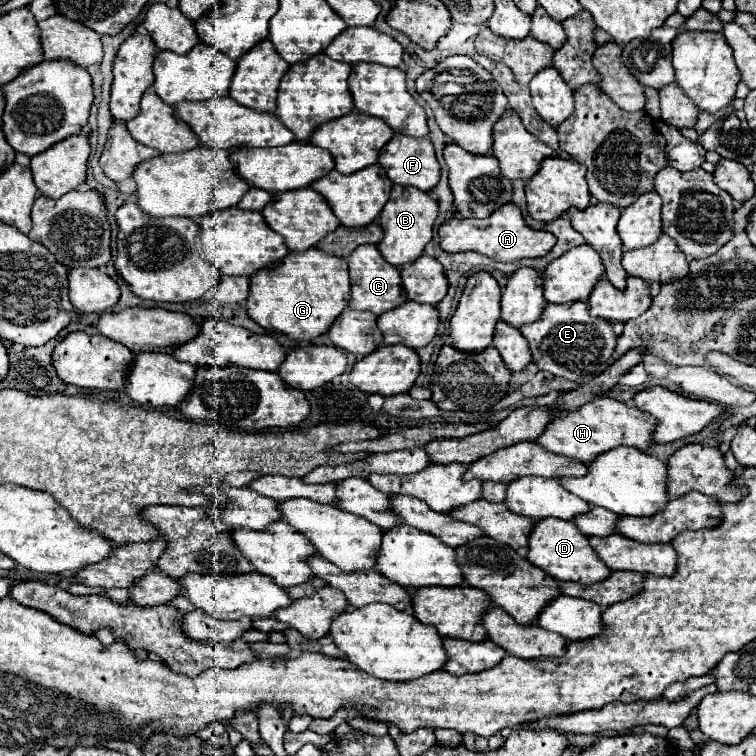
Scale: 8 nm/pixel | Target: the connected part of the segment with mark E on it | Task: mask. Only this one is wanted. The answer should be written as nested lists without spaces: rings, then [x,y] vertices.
[[[566,302],[566,304],[546,304],[540,320],[524,324],[520,328],[522,336],[528,340],[534,364],[554,376],[586,382],[592,376],[598,376],[606,366],[616,348],[616,334],[608,320],[596,320],[590,316],[584,302]]]

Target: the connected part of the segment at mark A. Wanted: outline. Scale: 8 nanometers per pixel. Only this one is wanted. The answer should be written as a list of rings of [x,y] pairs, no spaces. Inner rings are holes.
[[[504,204],[502,208],[498,208],[492,216],[488,216],[484,220],[452,218],[440,226],[438,234],[440,234],[440,246],[446,252],[452,252],[452,254],[480,252],[498,262],[540,258],[540,256],[546,256],[556,244],[556,236],[552,236],[550,232],[538,232],[538,230],[532,230],[530,226],[526,226],[526,222],[520,214],[520,208],[514,204]]]

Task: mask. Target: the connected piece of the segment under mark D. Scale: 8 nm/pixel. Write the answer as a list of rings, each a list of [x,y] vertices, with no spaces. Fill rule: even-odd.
[[[544,518],[536,522],[530,534],[528,560],[556,580],[570,580],[578,584],[594,584],[606,580],[612,574],[612,570],[606,564],[602,564],[602,560],[590,546],[588,536],[584,536],[576,526],[572,526],[572,522],[556,520],[556,518]]]

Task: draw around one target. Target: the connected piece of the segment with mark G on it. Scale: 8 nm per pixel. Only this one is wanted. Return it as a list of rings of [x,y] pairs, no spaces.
[[[318,248],[304,252],[290,252],[280,266],[264,268],[250,278],[248,316],[266,330],[282,332],[294,340],[312,340],[332,326],[336,316],[350,302],[348,264]]]

